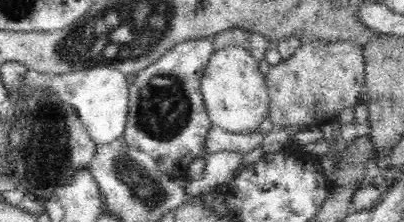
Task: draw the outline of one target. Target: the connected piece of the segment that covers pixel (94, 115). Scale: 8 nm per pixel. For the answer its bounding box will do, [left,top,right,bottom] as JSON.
[21,66,130,145]

